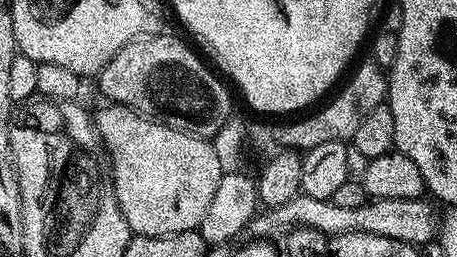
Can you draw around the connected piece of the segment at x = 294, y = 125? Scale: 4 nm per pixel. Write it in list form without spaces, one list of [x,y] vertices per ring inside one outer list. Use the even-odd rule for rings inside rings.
[[[373,60],[360,62],[353,67],[353,70],[355,69],[354,75],[352,75],[352,70],[349,77],[341,83],[341,86],[343,85],[342,91],[335,96],[334,102],[328,103],[323,110],[315,109],[310,112],[315,112],[315,114],[307,113],[305,116],[283,121],[286,123],[278,127],[274,132],[274,138],[279,142],[277,144],[279,147],[305,152],[316,148],[316,144],[328,144],[328,140],[349,143],[353,139],[356,128],[360,128],[360,123],[364,120],[364,116],[368,116],[368,112],[372,112],[372,108],[383,105],[388,98],[387,71]],[[294,120],[295,122],[290,122]]]

